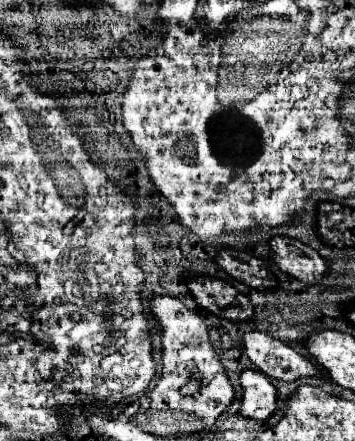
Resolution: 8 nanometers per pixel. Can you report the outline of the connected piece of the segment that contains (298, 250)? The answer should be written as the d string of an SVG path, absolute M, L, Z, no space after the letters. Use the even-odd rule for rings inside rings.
M274 238L270 242L274 262L304 284L318 284L328 272L328 262L310 246L292 238Z

